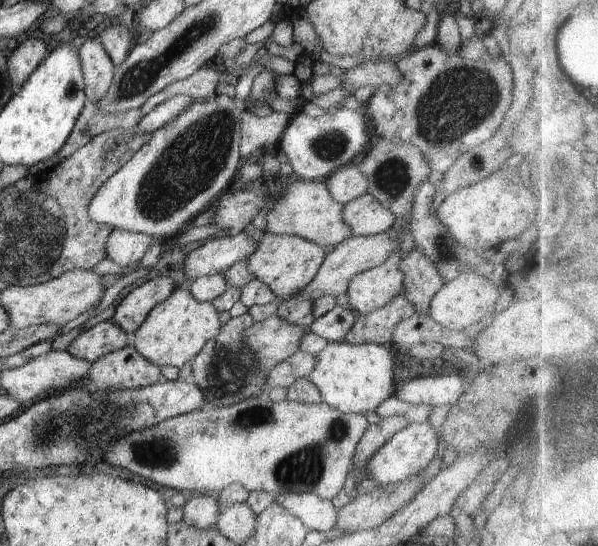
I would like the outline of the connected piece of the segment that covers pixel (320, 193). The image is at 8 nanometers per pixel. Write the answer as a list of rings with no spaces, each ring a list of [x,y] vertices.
[[[298,178],[294,183],[290,183],[278,195],[278,199],[270,205],[267,216],[267,233],[302,237],[324,249],[329,245],[338,246],[342,241],[354,236],[350,227],[342,219],[342,207],[344,207],[342,203],[334,201],[324,181]]]

